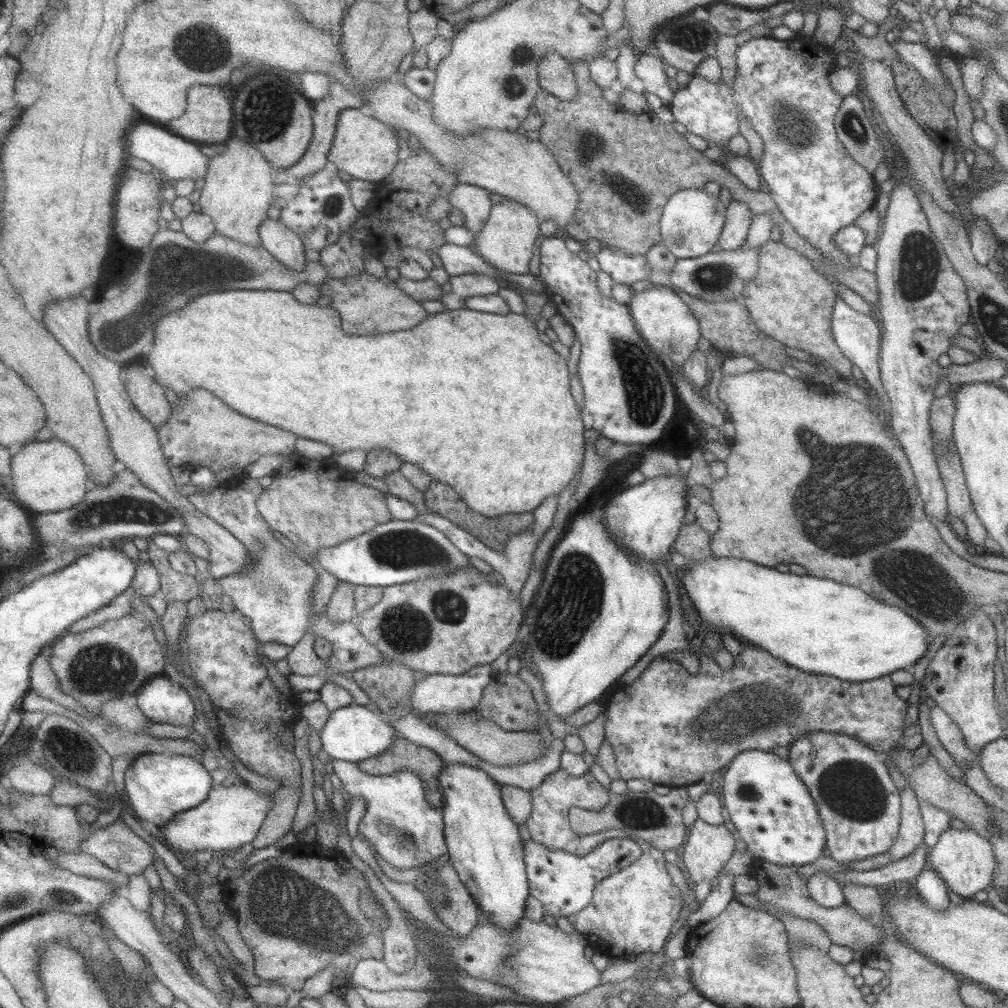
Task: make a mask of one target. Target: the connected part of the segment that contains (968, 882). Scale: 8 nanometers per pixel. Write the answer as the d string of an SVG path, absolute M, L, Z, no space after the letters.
M967 827L945 830L938 836L937 843L927 851L927 868L933 869L943 879L948 890L963 900L972 899L975 892L991 884L998 868L989 840Z

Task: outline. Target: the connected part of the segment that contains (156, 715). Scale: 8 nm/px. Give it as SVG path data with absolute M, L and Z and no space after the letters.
M159 674L149 678L135 695L137 708L143 717L155 723L166 723L173 727L187 727L196 719L195 708L187 692L178 683L169 681L167 675Z

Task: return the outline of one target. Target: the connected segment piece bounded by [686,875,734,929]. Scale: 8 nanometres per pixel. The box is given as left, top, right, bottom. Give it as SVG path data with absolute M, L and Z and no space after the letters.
M723 875L717 885L705 897L704 901L686 918L688 927L695 928L700 922L705 922L711 917L717 916L732 898L733 875Z

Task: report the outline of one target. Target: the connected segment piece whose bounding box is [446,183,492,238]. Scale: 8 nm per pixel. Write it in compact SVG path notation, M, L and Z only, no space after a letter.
M455 183L446 194L447 202L463 215L462 228L467 229L473 238L477 238L488 220L492 205L488 193L472 184Z

